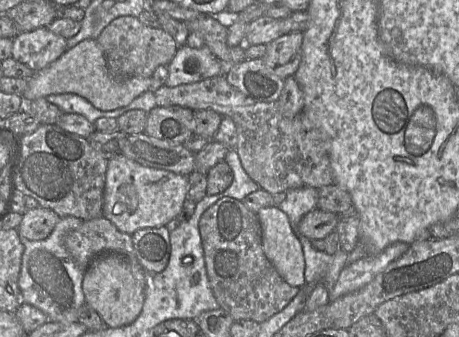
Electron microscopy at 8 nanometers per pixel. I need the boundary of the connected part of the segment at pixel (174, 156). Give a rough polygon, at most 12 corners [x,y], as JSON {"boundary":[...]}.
{"boundary":[[149,137],[124,140],[122,155],[143,166],[187,177],[195,154]]}

